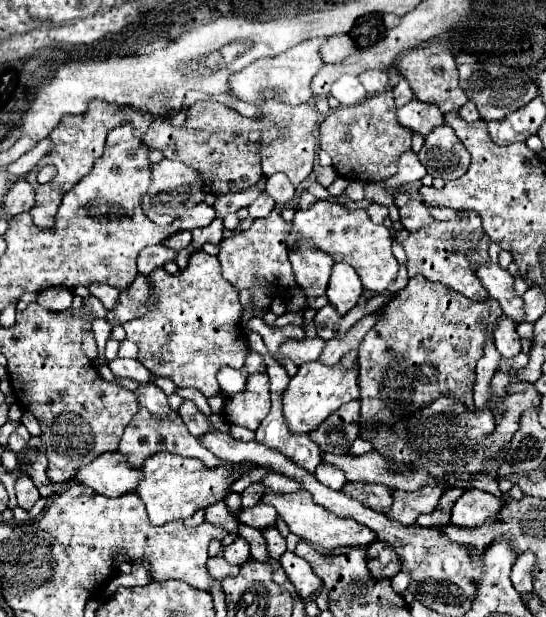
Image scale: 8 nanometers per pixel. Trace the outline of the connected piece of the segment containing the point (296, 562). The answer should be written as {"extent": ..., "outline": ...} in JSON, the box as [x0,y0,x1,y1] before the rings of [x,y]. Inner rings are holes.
{"extent":[279,550,323,600],"outline":[[[287,550],[287,552],[279,558],[279,562],[281,562],[281,566],[285,568],[285,572],[287,572],[291,584],[297,588],[297,592],[299,592],[299,596],[301,596],[303,600],[307,600],[311,594],[315,594],[315,592],[323,586],[323,580],[313,574],[309,562],[305,562],[303,558],[295,556],[293,552]]]}

